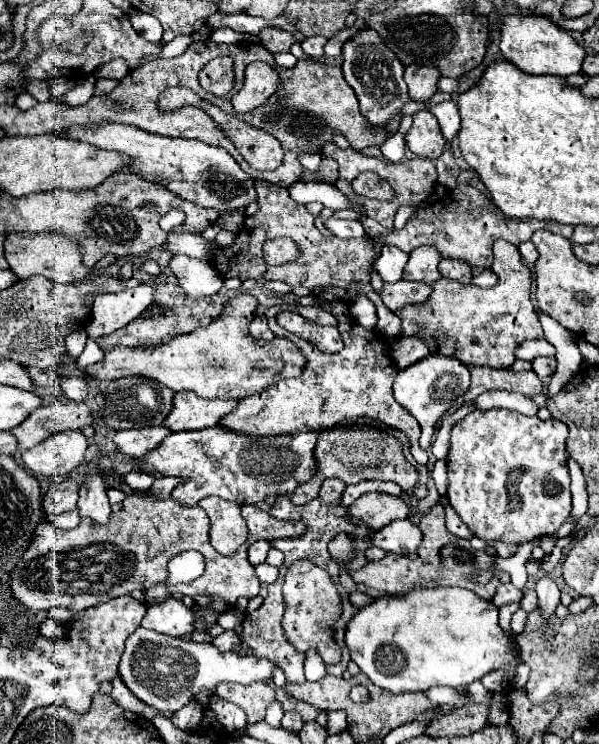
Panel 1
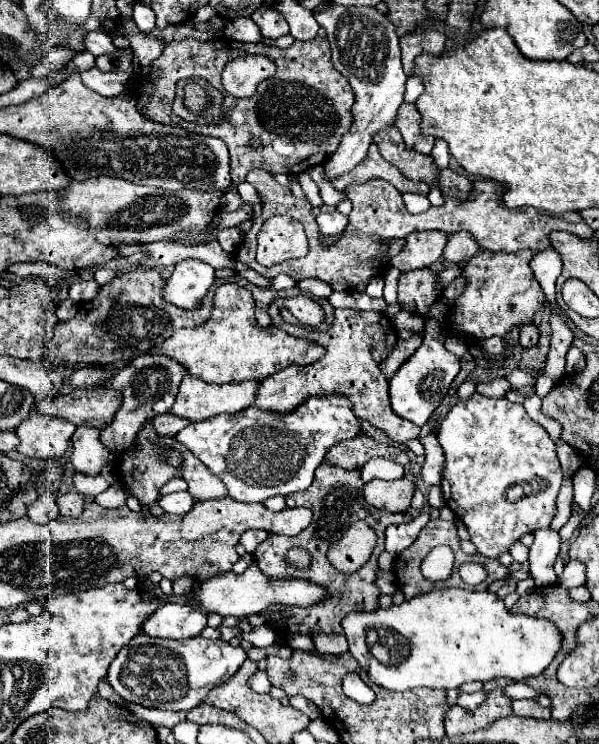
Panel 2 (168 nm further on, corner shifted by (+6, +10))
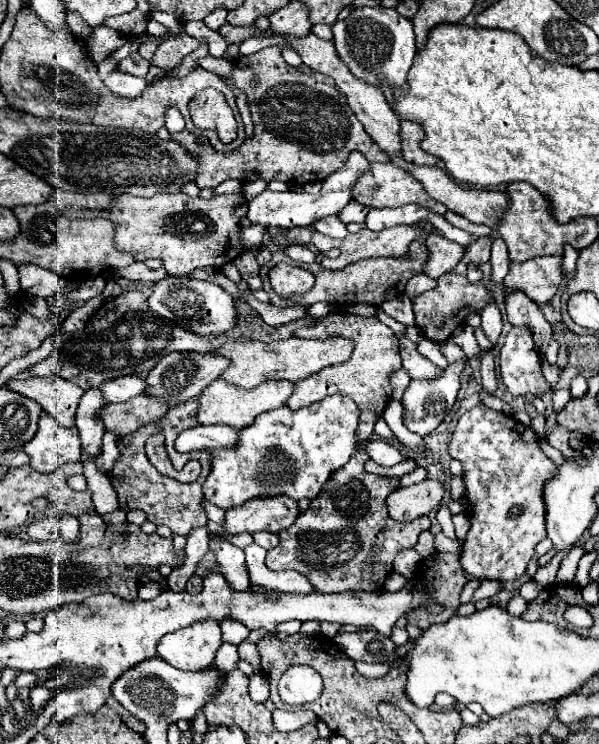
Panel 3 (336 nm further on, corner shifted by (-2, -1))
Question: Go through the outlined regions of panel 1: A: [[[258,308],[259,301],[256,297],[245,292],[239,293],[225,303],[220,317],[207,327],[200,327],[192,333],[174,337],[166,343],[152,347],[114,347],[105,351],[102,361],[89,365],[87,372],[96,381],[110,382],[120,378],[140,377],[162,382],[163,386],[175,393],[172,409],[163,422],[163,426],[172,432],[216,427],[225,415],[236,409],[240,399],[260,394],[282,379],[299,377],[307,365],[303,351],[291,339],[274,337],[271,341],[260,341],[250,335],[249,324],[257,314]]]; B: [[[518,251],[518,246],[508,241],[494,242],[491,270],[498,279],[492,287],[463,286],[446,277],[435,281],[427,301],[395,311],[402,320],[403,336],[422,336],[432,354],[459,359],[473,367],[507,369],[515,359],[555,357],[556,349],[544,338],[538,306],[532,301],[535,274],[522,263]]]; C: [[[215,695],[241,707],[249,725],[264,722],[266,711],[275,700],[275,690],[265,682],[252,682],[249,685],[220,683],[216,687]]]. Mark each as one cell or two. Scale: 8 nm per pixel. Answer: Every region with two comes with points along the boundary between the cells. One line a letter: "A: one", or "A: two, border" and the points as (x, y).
A: two, border (175, 393), (179, 390), (191, 390), (203, 398), (232, 398), (238, 400)
B: two, border (543, 338), (526, 339), (523, 341), (514, 350), (515, 358)
C: one

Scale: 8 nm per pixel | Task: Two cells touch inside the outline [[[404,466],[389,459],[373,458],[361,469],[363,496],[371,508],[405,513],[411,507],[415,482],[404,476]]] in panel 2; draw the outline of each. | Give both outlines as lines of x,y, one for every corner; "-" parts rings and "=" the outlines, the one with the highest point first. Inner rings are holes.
373,458
361,469
361,481
368,483
374,480
394,481
405,477
404,466
389,459
=
406,476
394,481
369,481
363,485
366,504
390,513
405,513
411,507
414,491
414,480

